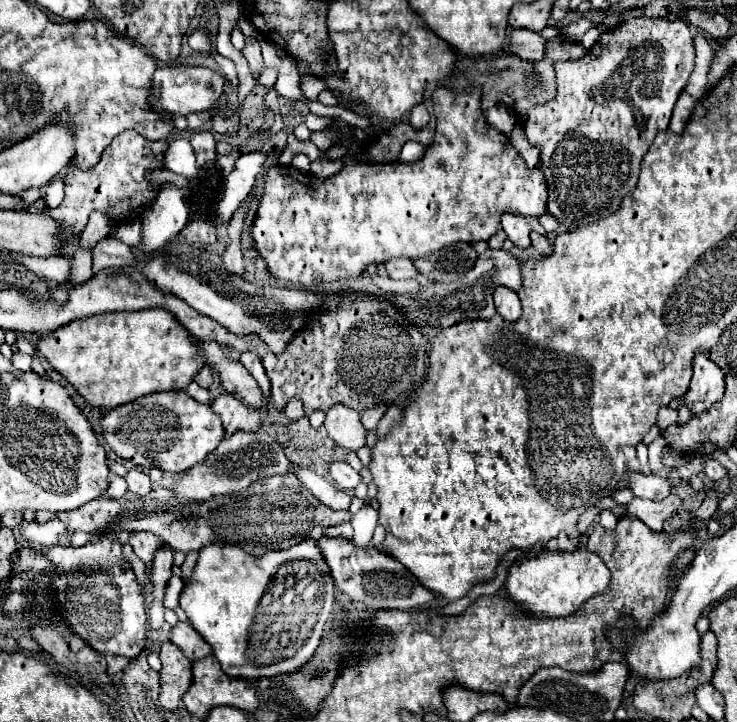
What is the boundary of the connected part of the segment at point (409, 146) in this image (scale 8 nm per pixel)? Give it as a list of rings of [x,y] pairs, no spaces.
[[[411,140],[411,142],[405,142],[399,160],[401,162],[415,162],[415,160],[419,160],[419,156],[423,156],[423,152],[425,152],[425,146]]]

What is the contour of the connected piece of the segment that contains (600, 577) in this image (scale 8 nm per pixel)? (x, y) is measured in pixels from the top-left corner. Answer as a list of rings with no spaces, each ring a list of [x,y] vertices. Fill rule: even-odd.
[[[589,550],[545,552],[541,558],[513,564],[509,568],[505,592],[515,604],[521,604],[517,610],[523,614],[531,612],[537,618],[559,618],[577,612],[585,600],[603,592],[609,586],[609,580],[609,568],[597,554]]]

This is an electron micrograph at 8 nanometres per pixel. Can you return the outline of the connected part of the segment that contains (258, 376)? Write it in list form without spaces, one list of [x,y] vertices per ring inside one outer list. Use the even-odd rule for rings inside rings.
[[[243,352],[241,354],[241,364],[251,372],[251,376],[257,380],[257,384],[261,386],[263,394],[269,396],[271,394],[271,384],[269,384],[269,378],[265,374],[265,368],[261,364],[261,358],[255,354],[255,352]]]

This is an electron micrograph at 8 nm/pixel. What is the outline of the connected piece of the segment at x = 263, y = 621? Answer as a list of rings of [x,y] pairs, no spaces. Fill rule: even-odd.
[[[307,540],[287,550],[273,550],[263,556],[253,556],[231,544],[207,544],[207,548],[199,550],[193,574],[181,590],[179,606],[185,610],[191,626],[213,648],[213,656],[227,676],[275,676],[283,670],[303,666],[303,620],[313,620],[313,628],[321,626],[323,636],[323,628],[335,606],[335,586],[317,540]]]

